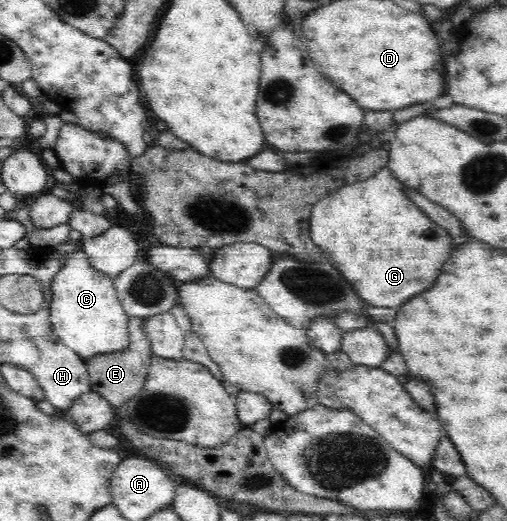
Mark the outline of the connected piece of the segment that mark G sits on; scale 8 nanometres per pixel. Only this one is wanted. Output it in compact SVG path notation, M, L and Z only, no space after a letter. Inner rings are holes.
M387 165L364 180L364 183L360 181L356 185L340 187L334 194L319 201L312 209L310 217L310 238L322 249L324 255L328 255L338 265L344 279L352 283L356 295L366 305L372 307L396 307L432 287L454 247L452 237L440 225L432 223L410 199L406 199L402 183L394 179L394 174ZM382 241L384 241L384 257L370 259L370 253L378 251Z

